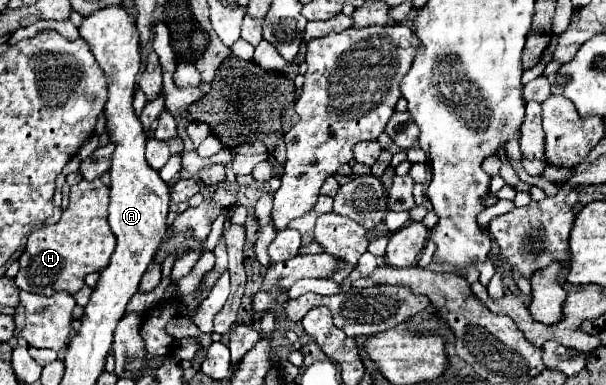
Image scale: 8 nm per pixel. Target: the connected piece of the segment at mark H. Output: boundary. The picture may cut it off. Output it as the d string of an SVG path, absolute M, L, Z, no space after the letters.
M94 179L92 183L80 181L70 189L70 205L62 211L56 225L42 225L30 233L24 253L20 255L20 271L16 283L20 289L40 295L54 295L56 291L76 293L84 287L84 277L102 271L110 263L116 247L116 237L108 225L108 187Z

